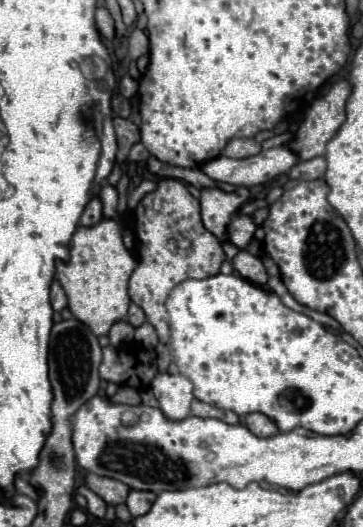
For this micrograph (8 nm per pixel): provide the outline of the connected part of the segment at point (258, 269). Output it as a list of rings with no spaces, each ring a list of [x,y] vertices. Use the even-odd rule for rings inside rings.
[[[246,250],[238,252],[238,256],[232,260],[232,266],[248,282],[254,282],[258,286],[264,286],[268,282],[268,274],[266,274],[266,268],[260,262],[260,258],[248,254]]]

